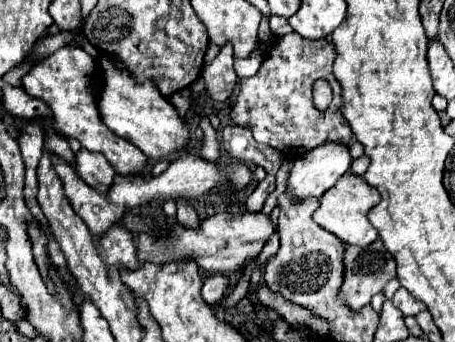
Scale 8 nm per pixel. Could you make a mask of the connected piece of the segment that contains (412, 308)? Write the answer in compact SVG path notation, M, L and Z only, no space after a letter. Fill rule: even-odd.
M399 287L399 289L395 291L395 295L393 295L391 301L393 301L393 305L395 305L405 317L409 317L409 315L417 315L417 313L421 313L421 311L425 309L425 303L413 299L413 297L409 295L409 291L403 289L403 287Z

